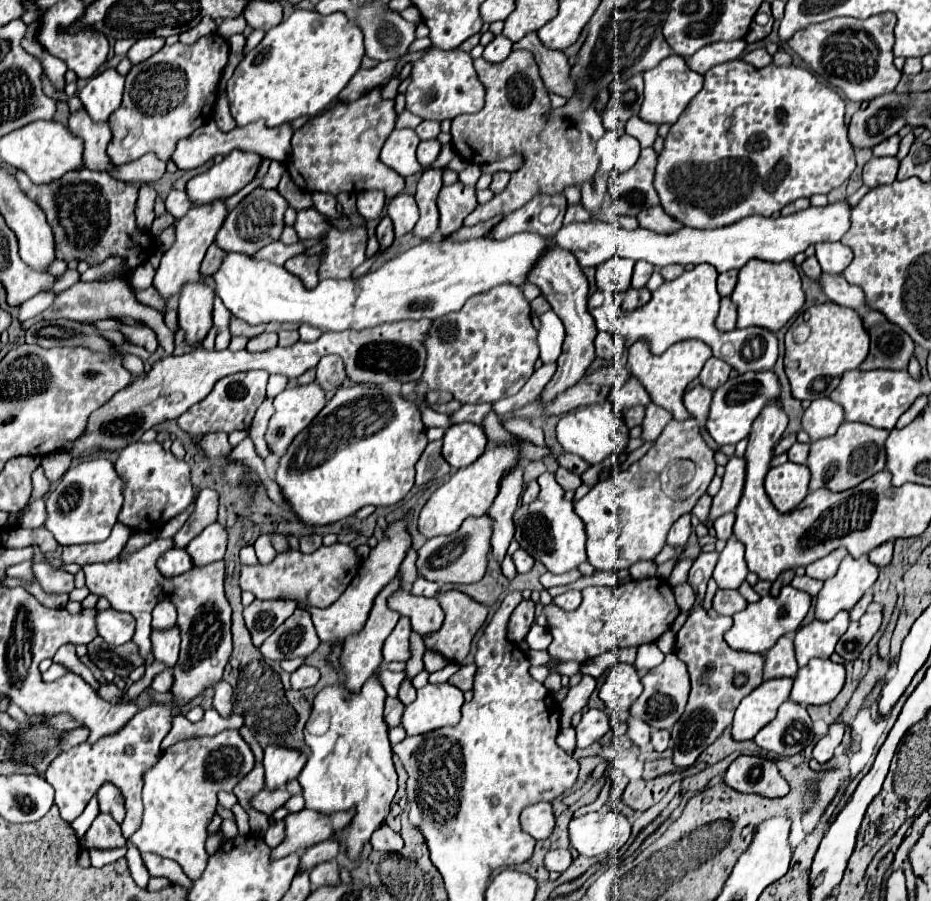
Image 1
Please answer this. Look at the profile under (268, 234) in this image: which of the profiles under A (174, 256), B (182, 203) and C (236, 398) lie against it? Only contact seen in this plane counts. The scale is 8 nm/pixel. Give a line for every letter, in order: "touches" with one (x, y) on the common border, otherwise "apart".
A: touches (221, 225)
B: apart
C: apart

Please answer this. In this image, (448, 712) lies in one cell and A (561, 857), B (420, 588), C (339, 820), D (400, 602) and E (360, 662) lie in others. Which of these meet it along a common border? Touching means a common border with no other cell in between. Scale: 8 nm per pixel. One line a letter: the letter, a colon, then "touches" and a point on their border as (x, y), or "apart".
A: apart
B: apart
C: apart
D: apart
E: apart

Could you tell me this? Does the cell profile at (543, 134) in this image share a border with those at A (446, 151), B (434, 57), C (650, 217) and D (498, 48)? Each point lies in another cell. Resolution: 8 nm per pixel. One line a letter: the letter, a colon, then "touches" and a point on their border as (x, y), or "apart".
A: touches (454, 148)
B: touches (484, 93)
C: apart
D: touches (496, 63)

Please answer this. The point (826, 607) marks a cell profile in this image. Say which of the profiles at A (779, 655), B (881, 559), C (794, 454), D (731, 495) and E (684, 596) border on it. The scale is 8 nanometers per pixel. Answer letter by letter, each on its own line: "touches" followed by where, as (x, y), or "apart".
A: apart
B: touches (870, 562)
C: apart
D: apart
E: apart

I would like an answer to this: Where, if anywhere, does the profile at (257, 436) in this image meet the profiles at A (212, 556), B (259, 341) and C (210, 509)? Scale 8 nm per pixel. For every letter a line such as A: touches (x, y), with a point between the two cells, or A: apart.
A: apart
B: apart
C: apart

